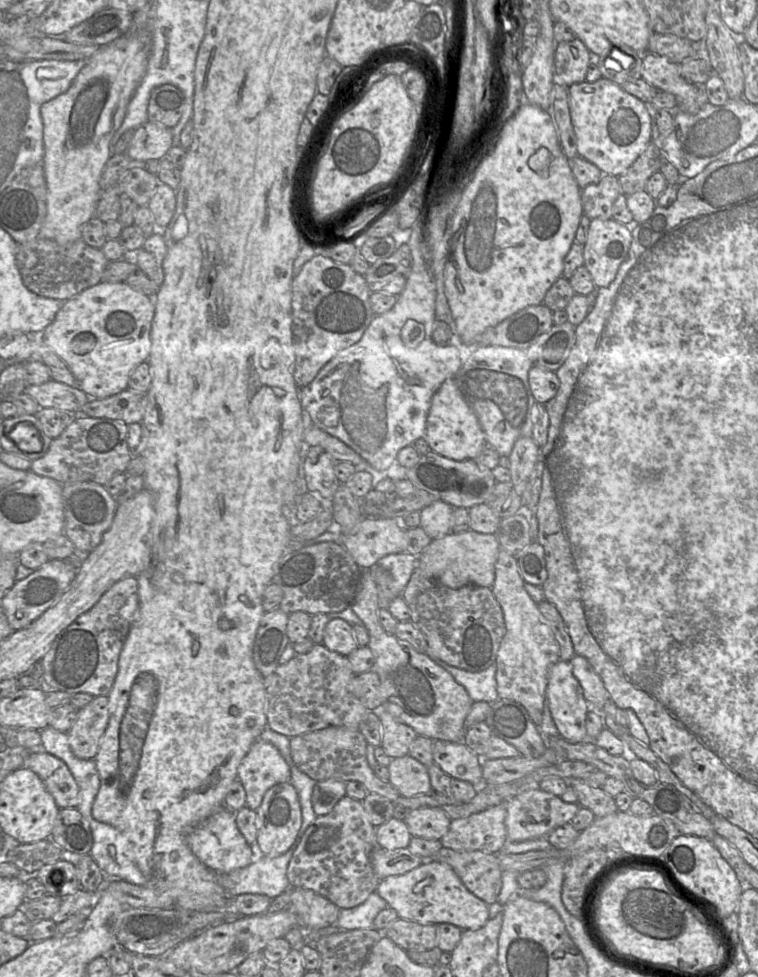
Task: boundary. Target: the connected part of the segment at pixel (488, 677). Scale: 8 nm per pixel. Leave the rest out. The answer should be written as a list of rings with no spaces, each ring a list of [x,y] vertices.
[[[431,658],[437,665],[447,670],[453,678],[467,691],[473,702],[487,702],[489,704],[499,699],[496,684],[496,664],[479,672],[470,672],[454,666],[438,658]]]

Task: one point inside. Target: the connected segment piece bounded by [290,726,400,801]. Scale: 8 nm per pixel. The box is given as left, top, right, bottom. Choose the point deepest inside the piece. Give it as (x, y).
(336, 752)

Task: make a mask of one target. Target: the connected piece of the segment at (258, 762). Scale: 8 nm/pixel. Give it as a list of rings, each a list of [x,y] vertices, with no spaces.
[[[257,739],[238,766],[237,778],[246,793],[246,806],[254,811],[272,786],[290,782],[290,767],[270,742]]]

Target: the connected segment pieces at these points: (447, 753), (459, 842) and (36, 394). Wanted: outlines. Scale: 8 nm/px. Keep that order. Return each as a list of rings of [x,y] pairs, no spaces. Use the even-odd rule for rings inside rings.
[[[433,740],[433,763],[451,778],[467,781],[475,787],[484,784],[482,759],[471,751],[464,742]]]
[[[501,802],[479,813],[453,819],[440,842],[444,848],[456,851],[499,854],[508,842],[506,814],[507,802]]]
[[[53,379],[41,385],[28,385],[24,392],[32,397],[40,408],[55,408],[69,413],[81,412],[90,400],[79,387],[71,387]]]

